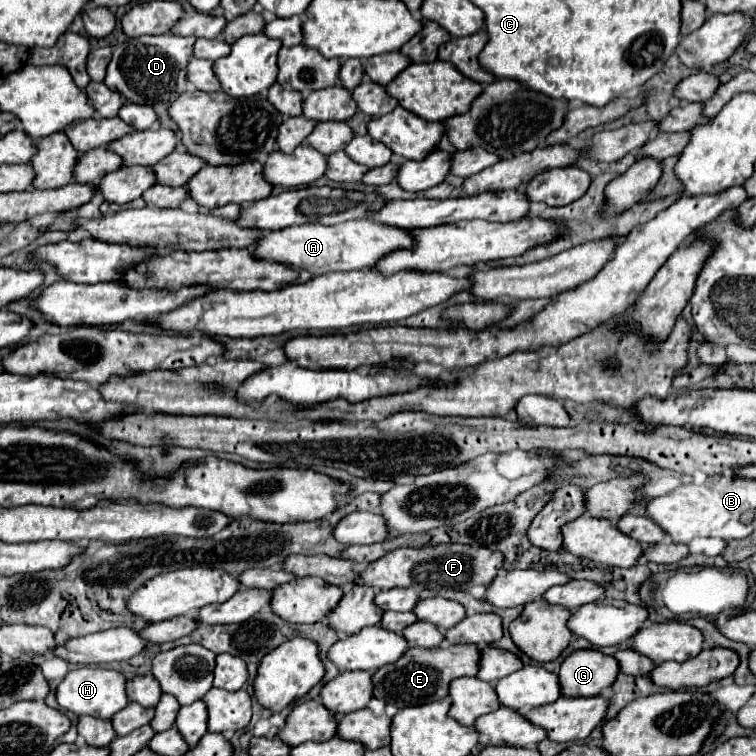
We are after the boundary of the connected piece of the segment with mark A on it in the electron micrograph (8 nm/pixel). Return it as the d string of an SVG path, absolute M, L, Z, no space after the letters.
M370 218L356 220L356 222L342 222L334 226L324 224L304 224L304 226L290 226L278 232L266 232L254 250L256 258L290 264L296 270L308 270L314 276L322 272L334 270L358 270L358 268L372 268L384 256L396 250L414 248L414 236L410 230L394 228L388 224L374 222Z

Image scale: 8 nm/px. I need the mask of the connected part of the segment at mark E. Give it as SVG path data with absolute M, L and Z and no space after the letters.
M450 644L438 648L408 648L406 654L388 666L382 666L374 676L374 696L384 700L386 704L394 704L398 708L426 704L448 696L448 686L452 680L460 676L476 676L480 668L480 648L474 644Z

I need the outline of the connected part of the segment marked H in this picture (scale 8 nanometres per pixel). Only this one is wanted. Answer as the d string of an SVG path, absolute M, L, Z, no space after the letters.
M78 668L66 674L62 684L56 690L56 700L60 708L70 710L78 716L90 714L96 718L112 718L118 710L128 706L128 696L126 696L126 678L118 670L106 670L106 668Z

